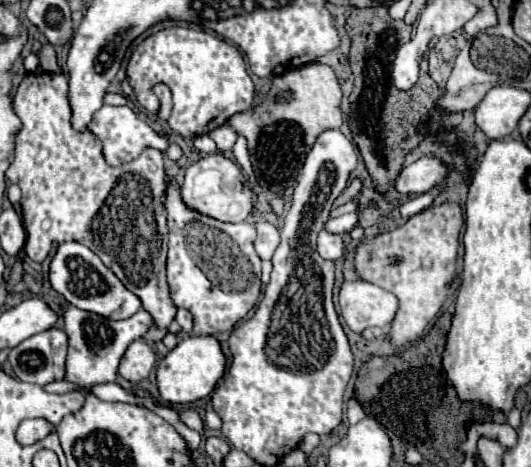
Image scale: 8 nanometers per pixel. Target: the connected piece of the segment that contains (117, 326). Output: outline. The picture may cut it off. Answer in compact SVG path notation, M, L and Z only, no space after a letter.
M70 304L62 312L62 320L64 320L64 330L70 338L64 380L76 384L76 390L82 394L90 394L90 388L96 384L116 382L118 364L120 364L126 348L136 338L142 338L146 334L146 330L152 326L152 318L144 310L138 310L134 316L130 316L126 320L110 320L110 318L80 310Z

